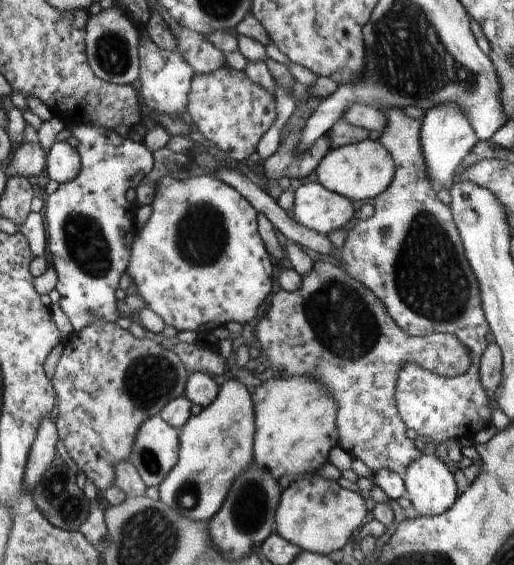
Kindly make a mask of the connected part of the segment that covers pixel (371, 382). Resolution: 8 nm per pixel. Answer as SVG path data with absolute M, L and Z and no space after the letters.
M321 260L313 262L313 270L307 276L301 276L301 286L295 292L282 289L270 295L258 317L255 334L260 350L268 361L266 366L277 372L275 376L307 376L321 380L323 386L329 388L337 404L335 424L340 436L340 448L355 459L362 460L373 474L381 468L387 468L403 477L405 468L422 454L415 448L414 440L407 438L406 426L399 417L396 406L397 378L403 366L417 364L437 376L449 378L467 372L471 364L468 348L455 336L436 331L419 337L409 336L399 329L384 308L383 302L365 284L347 274L341 264Z

